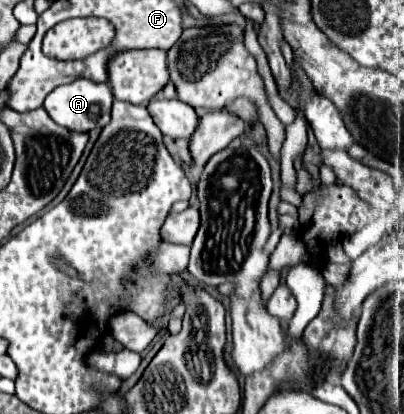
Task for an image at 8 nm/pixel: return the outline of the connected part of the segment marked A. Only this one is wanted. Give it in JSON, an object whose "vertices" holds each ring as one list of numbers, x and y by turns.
{"vertices":[[79,78,71,84,65,86,57,86,47,98,43,108,51,114,51,118,63,126,69,128,73,132,89,132,93,128,103,128,109,122,109,112,111,112,111,104,113,104,113,94,109,84,97,84,85,78]]}

